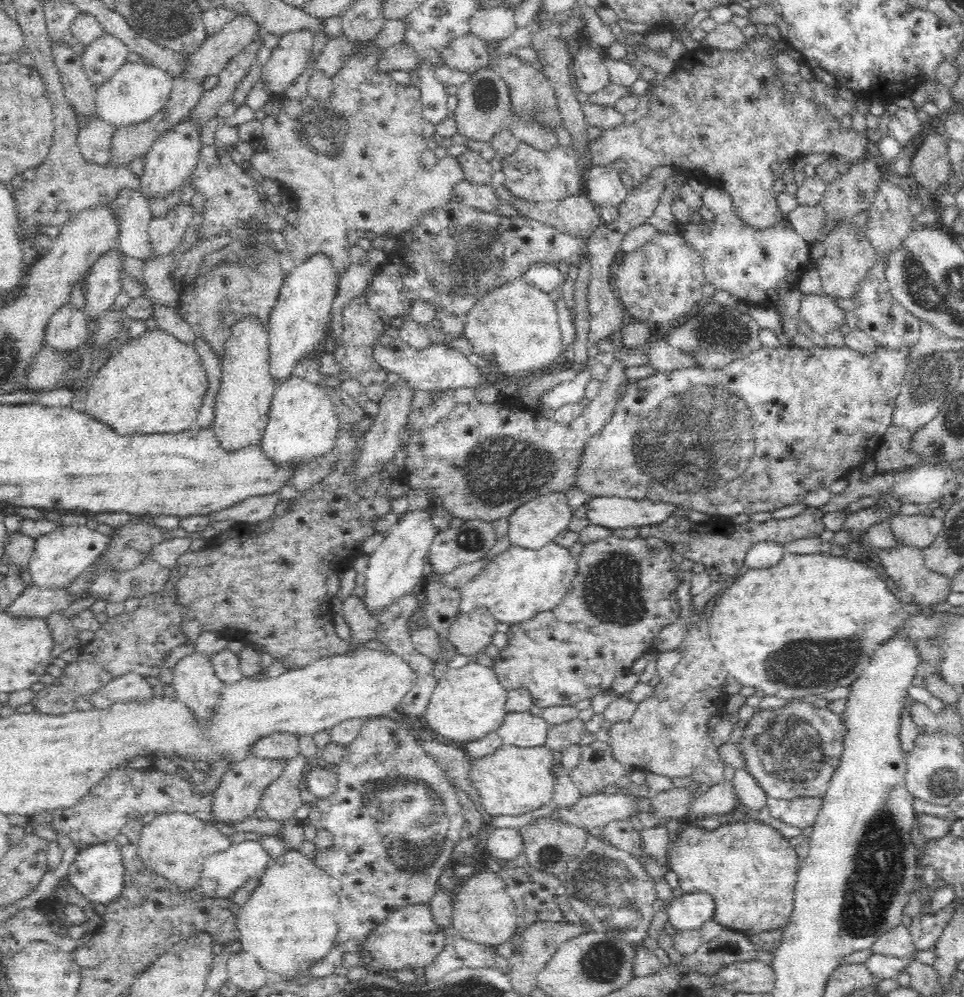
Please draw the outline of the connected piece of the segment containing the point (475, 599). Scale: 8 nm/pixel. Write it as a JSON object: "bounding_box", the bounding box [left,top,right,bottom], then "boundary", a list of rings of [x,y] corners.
{"bounding_box":[459,542,577,625],"boundary":[[[555,542],[547,543],[540,549],[523,548],[512,545],[506,552],[496,556],[492,564],[484,568],[480,574],[470,580],[459,591],[460,616],[474,612],[478,609],[484,609],[490,612],[498,623],[514,625],[531,620],[536,614],[543,611],[550,611],[561,604],[569,585],[577,574],[577,557],[572,556],[569,548],[559,546]]]}

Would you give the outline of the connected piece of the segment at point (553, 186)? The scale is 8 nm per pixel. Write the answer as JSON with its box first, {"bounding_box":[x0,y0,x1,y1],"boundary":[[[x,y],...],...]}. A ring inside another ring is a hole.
{"bounding_box":[501,141,585,202],"boundary":[[[524,141],[519,143],[516,152],[504,156],[501,160],[501,170],[504,172],[503,185],[513,195],[532,202],[561,200],[584,191],[585,171],[582,169],[577,150],[572,146],[561,146],[549,151],[542,151]],[[526,166],[528,170],[522,170]]]}

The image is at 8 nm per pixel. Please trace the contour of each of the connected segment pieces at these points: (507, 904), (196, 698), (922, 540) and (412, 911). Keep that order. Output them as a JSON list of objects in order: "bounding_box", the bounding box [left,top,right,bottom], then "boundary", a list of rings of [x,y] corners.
[{"bounding_box":[452,869,516,947],"boundary":[[[479,869],[452,897],[452,932],[482,944],[496,947],[510,940],[516,928],[516,907],[508,896],[506,883],[494,872]]]},{"bounding_box":[171,651,224,716],"boundary":[[[193,651],[180,658],[172,668],[172,675],[171,685],[176,690],[177,697],[198,716],[208,716],[224,686],[216,675],[210,653]]]},{"bounding_box":[890,511,944,550],"boundary":[[[929,511],[911,516],[899,512],[890,521],[896,538],[904,541],[908,547],[920,550],[932,545],[944,526],[943,518],[933,516]]]},{"bounding_box":[360,904,446,972],"boundary":[[[430,904],[406,907],[403,910],[393,912],[387,921],[376,927],[364,941],[360,951],[369,951],[373,957],[373,961],[366,967],[371,972],[379,972],[383,968],[398,970],[404,966],[424,968],[426,964],[432,962],[436,954],[442,950],[446,934],[440,933],[440,929],[436,929],[430,912]]]}]

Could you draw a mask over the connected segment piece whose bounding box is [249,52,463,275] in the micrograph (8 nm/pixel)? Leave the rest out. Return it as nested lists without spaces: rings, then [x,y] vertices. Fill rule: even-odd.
[[[370,52],[370,54],[362,54],[362,56],[354,56],[352,60],[346,60],[344,68],[333,78],[333,92],[330,100],[320,101],[314,100],[310,96],[305,97],[302,101],[282,101],[280,110],[274,116],[268,116],[263,120],[263,134],[261,137],[252,140],[254,148],[253,155],[250,158],[251,168],[256,172],[260,172],[262,177],[274,178],[280,183],[288,186],[294,195],[300,197],[297,215],[297,230],[307,242],[307,252],[309,256],[319,254],[328,257],[328,262],[332,265],[332,269],[336,274],[342,274],[351,264],[350,262],[350,244],[346,240],[346,236],[350,230],[365,230],[370,236],[383,236],[385,238],[399,239],[401,232],[413,232],[423,225],[423,220],[430,213],[438,212],[442,208],[446,208],[453,196],[454,184],[458,180],[463,179],[462,169],[455,156],[449,156],[438,160],[432,167],[421,164],[421,154],[426,150],[426,136],[435,136],[435,126],[430,124],[421,115],[421,94],[420,91],[413,86],[405,87],[404,84],[396,83],[390,74],[377,73],[375,63],[380,59],[381,53]]]

